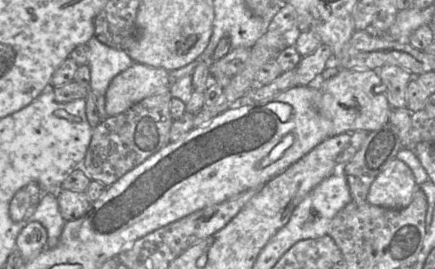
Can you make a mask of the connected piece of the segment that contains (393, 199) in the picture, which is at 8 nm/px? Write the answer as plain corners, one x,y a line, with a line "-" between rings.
395,158
372,182
367,202
388,209
403,209
411,203
418,187
411,169

